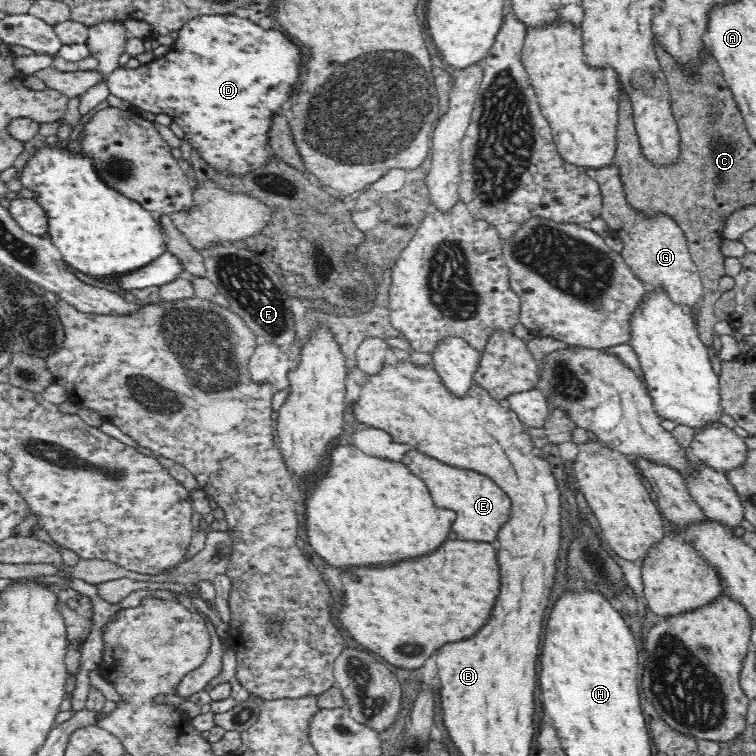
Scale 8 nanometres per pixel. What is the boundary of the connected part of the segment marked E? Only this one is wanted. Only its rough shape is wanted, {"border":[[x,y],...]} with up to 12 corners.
{"border":[[413,449],[402,461],[458,538],[495,544],[511,500],[491,478]]}

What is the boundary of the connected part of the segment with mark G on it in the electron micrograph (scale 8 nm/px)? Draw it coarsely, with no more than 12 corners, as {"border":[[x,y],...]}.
{"border":[[610,163],[599,184],[601,217],[649,288],[695,311],[703,287],[680,225],[626,200]]}

